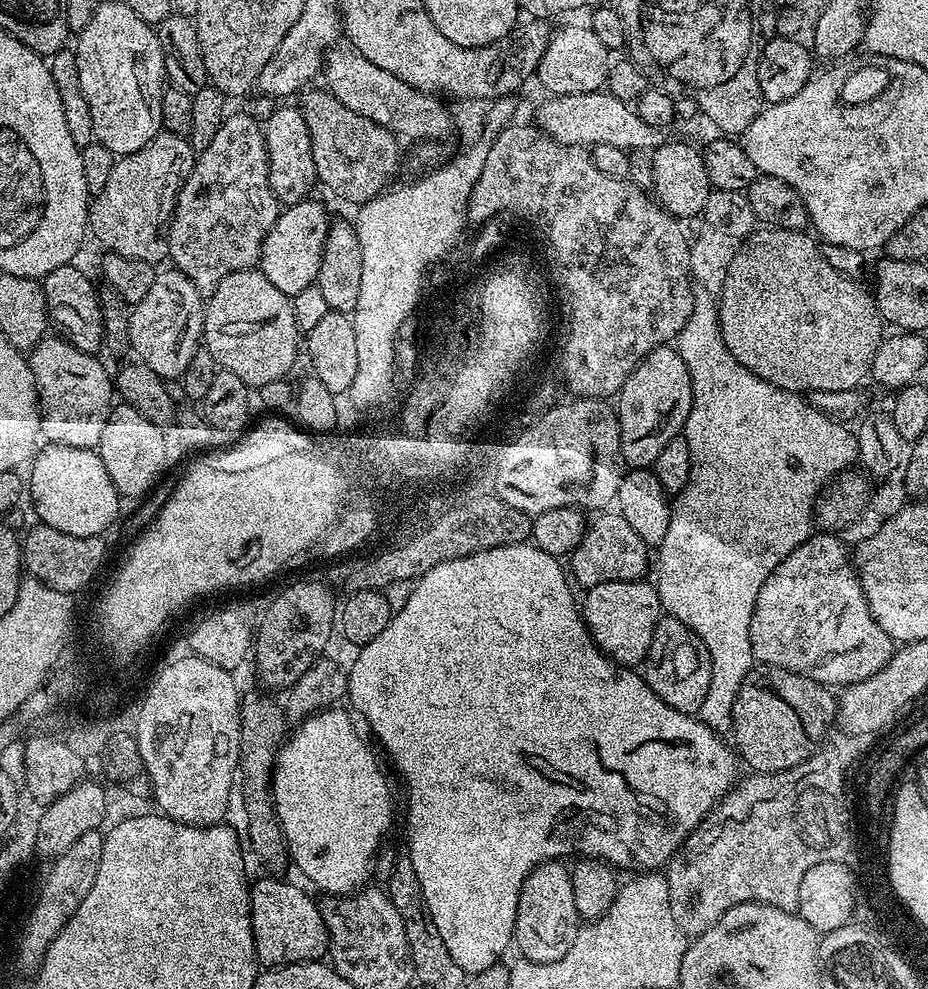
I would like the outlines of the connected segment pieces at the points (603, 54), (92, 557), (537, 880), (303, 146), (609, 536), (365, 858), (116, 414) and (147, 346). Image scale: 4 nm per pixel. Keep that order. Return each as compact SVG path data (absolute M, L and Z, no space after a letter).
M572 24L569 28L560 28L551 33L546 54L542 54L542 62L538 69L538 81L548 94L565 96L579 92L598 92L607 85L609 45L604 44L599 34L591 28L580 24Z
M33 524L33 528L29 527L22 536L22 564L27 575L46 582L46 586L54 590L69 594L82 591L99 574L108 556L107 539L104 536L78 538L74 534L62 534L62 530L54 530L54 526Z
M545 862L540 864L526 878L520 891L518 906L516 907L516 930L514 933L515 947L520 947L519 955L534 962L558 962L558 958L566 958L566 950L574 946L574 938L578 938L578 930L582 926L578 906L574 906L574 886L572 874L560 862Z
M284 102L281 108L276 108L263 121L264 141L268 151L268 165L270 166L270 186L274 194L280 199L281 205L296 204L305 199L312 187L317 187L314 154L310 146L310 130L306 126L306 118L299 107L292 102Z
M606 510L597 516L593 523L591 521L587 525L579 546L570 554L573 579L576 578L587 589L602 582L641 579L648 568L649 545L642 542L619 511Z
M343 707L325 708L315 712L312 716L305 716L295 725L296 733L289 735L280 745L276 753L276 769L272 772L272 805L276 808L276 817L284 835L284 843L288 846L291 863L300 867L300 872L316 888L321 888L321 893L332 896L350 896L353 892L361 891L373 879L374 869L378 864L378 857L382 851L380 843L384 835L392 828L392 788L388 785L388 776L380 769L372 748L356 733L356 724L343 712Z
M123 402L117 403L110 418L106 418L98 451L102 458L102 466L106 466L106 474L110 474L110 482L114 482L121 497L147 497L161 482L170 458L169 439L165 429L150 422L150 418L138 414L134 406Z
M175 270L157 271L154 286L150 286L146 298L131 305L128 313L128 342L131 351L136 351L135 359L150 366L150 370L154 370L154 374L158 374L165 381L172 382L175 376L176 379L183 377L186 366L190 366L190 358L194 358L194 354L202 346L205 307L205 297L194 286L194 282L186 278L186 274Z

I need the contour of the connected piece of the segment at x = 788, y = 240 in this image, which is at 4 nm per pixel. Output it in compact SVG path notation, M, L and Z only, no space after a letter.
M768 226L765 232L755 236L755 239L752 240L751 244L748 244L745 251L740 253L739 259L736 259L732 266L731 275L718 292L722 338L730 350L730 354L734 354L734 358L738 358L738 362L742 362L742 366L746 366L746 370L758 374L758 378L762 378L782 390L811 394L822 390L860 388L863 385L863 380L867 381L869 379L872 363L874 362L874 354L878 350L882 339L882 333L880 333L880 324L882 325L880 311L876 308L873 293L869 289L867 292L862 285L856 284L860 282L857 282L853 277L844 276L838 270L834 270L834 266L830 266L830 262L826 262L823 247L811 235L808 237L808 234L804 230Z

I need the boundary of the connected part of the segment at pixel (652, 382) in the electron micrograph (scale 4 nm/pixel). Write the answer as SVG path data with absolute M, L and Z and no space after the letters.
M672 346L655 348L653 352L646 354L646 358L638 362L630 378L626 378L626 382L620 387L614 407L620 423L620 449L625 465L629 469L651 469L658 454L662 454L663 448L666 447L666 442L683 433L684 423L692 409L692 379L686 362L682 362L682 354Z

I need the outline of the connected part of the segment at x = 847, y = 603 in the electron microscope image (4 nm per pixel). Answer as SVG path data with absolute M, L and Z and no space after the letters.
M820 530L808 537L806 542L802 542L802 546L798 550L794 550L794 554L790 554L784 559L783 564L779 564L774 571L768 576L766 591L763 593L762 599L756 603L756 609L752 615L750 622L750 642L752 643L753 657L760 664L769 664L775 668L782 670L790 670L794 674L806 674L808 676L817 676L820 684L829 686L847 686L854 682L862 682L866 678L870 678L874 674L878 674L878 670L882 670L882 666L886 666L886 662L890 662L894 651L894 641L891 636L886 634L886 630L882 630L882 626L878 626L878 622L874 618L874 614L870 614L870 606L866 594L860 585L860 577L857 573L853 557L850 555L850 548L839 540L839 535L833 534L828 530Z

